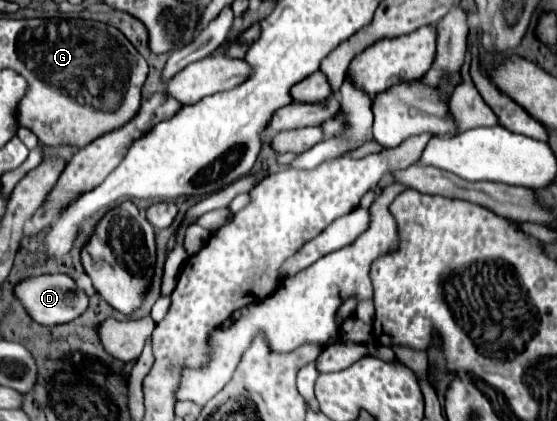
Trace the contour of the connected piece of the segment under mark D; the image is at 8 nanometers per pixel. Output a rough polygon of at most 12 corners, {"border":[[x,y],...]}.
{"border":[[66,274],[16,286],[28,314],[46,326],[88,310],[88,296]]}

